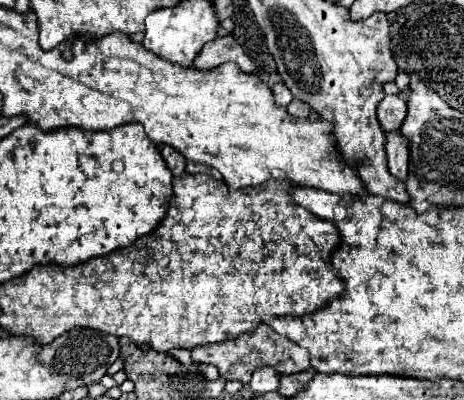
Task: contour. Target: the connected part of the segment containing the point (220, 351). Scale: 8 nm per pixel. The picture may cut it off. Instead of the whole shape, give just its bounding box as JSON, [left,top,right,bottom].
[190,324,310,384]

